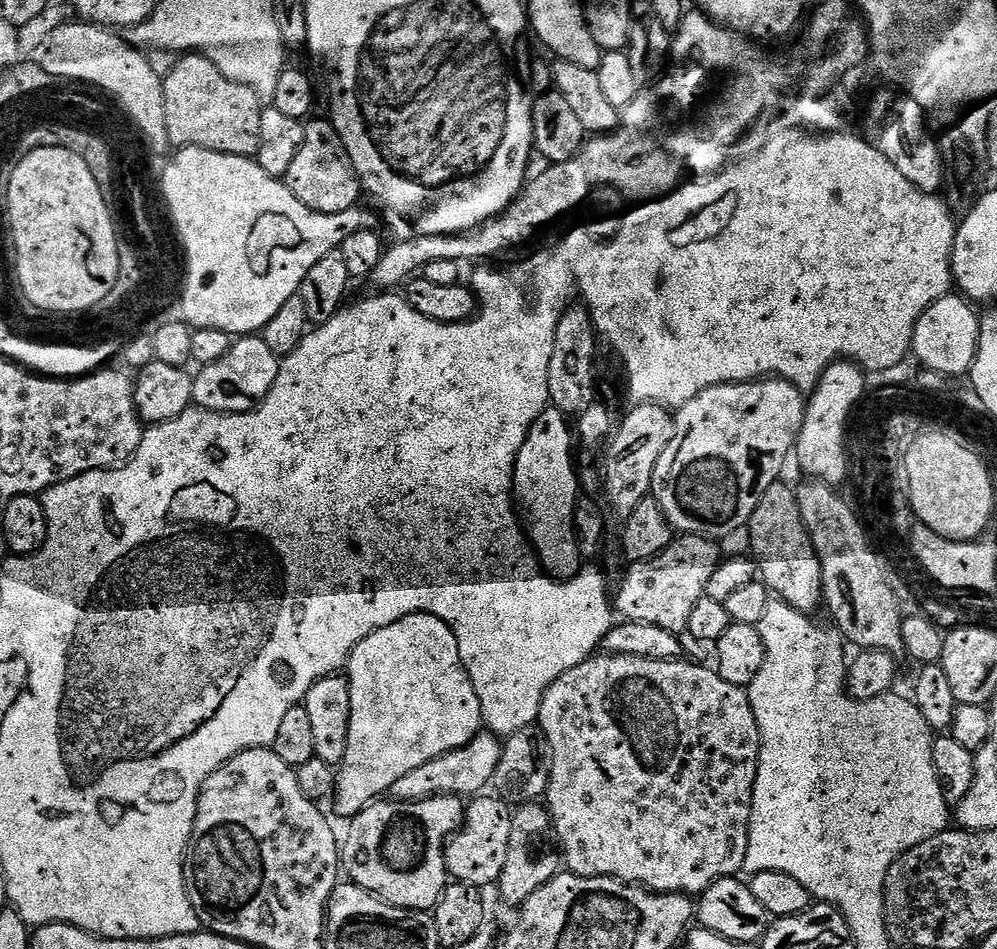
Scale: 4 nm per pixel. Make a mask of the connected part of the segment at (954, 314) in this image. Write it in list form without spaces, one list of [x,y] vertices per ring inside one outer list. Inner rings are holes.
[[[949,294],[934,302],[916,323],[912,335],[911,355],[917,356],[929,372],[937,372],[946,378],[967,377],[976,361],[980,341],[980,316],[963,295]]]

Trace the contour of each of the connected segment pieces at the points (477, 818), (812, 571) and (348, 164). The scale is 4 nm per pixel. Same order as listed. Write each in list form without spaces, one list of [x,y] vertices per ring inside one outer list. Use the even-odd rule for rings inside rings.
[[[495,794],[481,795],[467,805],[464,813],[464,825],[448,841],[448,847],[444,850],[448,875],[453,881],[461,884],[470,884],[473,888],[481,890],[487,889],[487,884],[495,885],[499,881],[502,874],[502,866],[506,866],[506,850],[510,850],[510,826],[512,825],[513,815],[513,809],[508,801],[501,800]]]
[[[777,482],[773,488],[766,490],[762,502],[758,502],[758,510],[754,510],[748,520],[746,535],[752,543],[750,552],[764,585],[791,608],[815,613],[815,608],[821,607],[824,599],[822,566],[804,525],[795,491],[791,487],[788,489],[784,482]]]
[[[309,119],[304,124],[302,150],[298,150],[294,157],[286,183],[290,191],[315,212],[338,214],[347,208],[357,207],[359,200],[356,199],[362,196],[362,185],[335,126],[327,119],[316,119]]]

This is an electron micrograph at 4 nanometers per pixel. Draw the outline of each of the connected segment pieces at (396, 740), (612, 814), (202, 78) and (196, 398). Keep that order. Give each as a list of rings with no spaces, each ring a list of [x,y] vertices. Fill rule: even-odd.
[[[421,612],[410,614],[390,626],[376,628],[374,634],[370,634],[370,638],[362,638],[362,642],[358,642],[358,646],[354,646],[354,650],[348,655],[346,679],[350,686],[350,738],[346,738],[346,754],[336,768],[336,790],[334,793],[336,812],[345,818],[357,816],[363,808],[369,808],[385,794],[391,793],[394,782],[398,782],[398,778],[410,774],[410,770],[418,770],[418,766],[426,766],[426,762],[430,762],[450,750],[466,746],[482,731],[482,710],[478,702],[478,694],[474,694],[474,686],[460,661],[458,642],[454,638],[450,626],[446,626],[446,622],[442,622],[430,614],[422,614]]]
[[[596,654],[562,674],[562,678],[555,680],[546,690],[538,721],[538,727],[548,739],[550,753],[546,807],[552,818],[552,830],[563,863],[567,871],[576,876],[609,876],[657,894],[699,894],[714,882],[735,877],[743,869],[750,842],[750,814],[760,761],[758,722],[745,689],[726,682],[726,678],[716,673],[715,667],[703,668],[700,664],[687,664],[686,660],[651,660]]]
[[[184,54],[177,59],[171,70],[163,77],[164,81],[164,121],[169,145],[173,149],[205,148],[222,152],[225,156],[255,157],[260,135],[260,113],[262,101],[256,97],[254,90],[226,78],[214,62],[199,54]]]
[[[249,334],[241,336],[218,358],[218,362],[203,365],[195,373],[192,385],[192,399],[195,407],[204,408],[207,412],[227,414],[229,412],[252,412],[270,394],[278,378],[281,357],[266,346],[263,335]]]

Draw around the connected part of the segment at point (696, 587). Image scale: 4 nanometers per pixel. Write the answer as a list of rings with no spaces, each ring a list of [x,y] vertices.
[[[681,535],[673,539],[670,547],[659,556],[647,562],[636,562],[624,576],[620,589],[614,592],[614,608],[621,612],[624,620],[646,622],[650,626],[662,626],[662,630],[670,630],[677,634],[688,631],[690,614],[694,606],[704,597],[706,586],[718,570],[722,554],[721,545],[709,540],[707,536]]]

